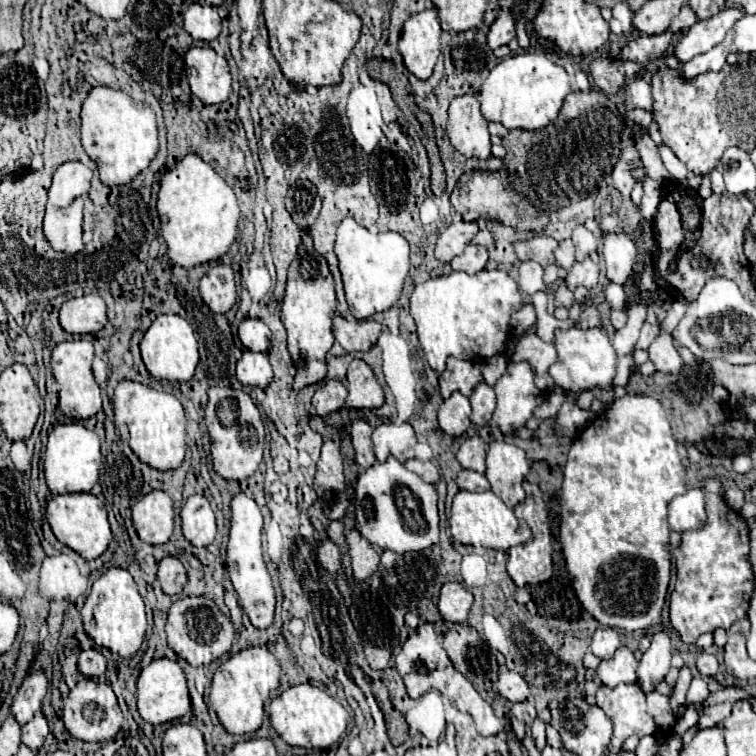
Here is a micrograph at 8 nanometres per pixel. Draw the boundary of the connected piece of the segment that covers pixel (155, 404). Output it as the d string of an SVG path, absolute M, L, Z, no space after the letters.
M120 382L114 390L114 424L120 432L126 432L128 436L128 446L132 452L148 466L156 470L174 470L182 464L184 454L186 454L186 418L184 418L184 408L178 398L166 392L152 390L148 386L142 386L138 382Z

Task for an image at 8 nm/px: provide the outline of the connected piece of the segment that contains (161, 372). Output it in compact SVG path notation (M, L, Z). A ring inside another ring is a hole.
M162 314L158 316L152 326L146 330L142 342L142 360L146 364L146 370L160 380L170 380L170 382L188 382L194 376L194 370L198 366L198 340L192 330L192 326L176 316L176 314Z

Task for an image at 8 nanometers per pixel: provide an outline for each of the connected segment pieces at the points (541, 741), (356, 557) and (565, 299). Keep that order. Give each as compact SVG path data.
M534 720L534 724L532 724L532 738L534 738L538 750L542 750L542 748L546 746L546 734L544 734L544 728L546 728L544 722Z
M354 528L346 534L346 542L352 556L352 570L356 580L366 580L374 574L380 562L380 554L374 550L374 546Z
M562 282L556 290L556 306L564 306L564 308L570 308L574 304L574 294L566 288L566 284Z

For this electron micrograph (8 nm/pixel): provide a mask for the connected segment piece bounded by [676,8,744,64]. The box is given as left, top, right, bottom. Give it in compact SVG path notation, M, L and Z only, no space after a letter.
M726 8L718 12L710 20L698 20L686 34L680 38L676 46L676 58L684 64L692 60L698 54L704 54L712 50L716 44L720 44L726 36L726 32L734 26L738 18L742 18L744 12L740 8Z

